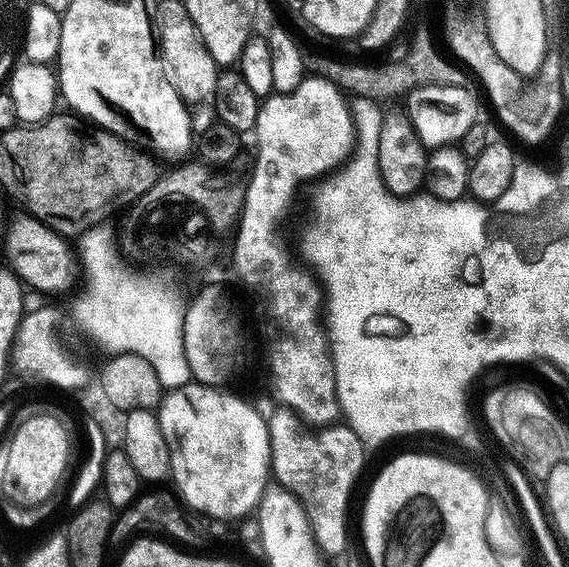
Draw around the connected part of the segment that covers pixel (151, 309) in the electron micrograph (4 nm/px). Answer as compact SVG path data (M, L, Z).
M107 225L89 227L83 231L76 245L76 259L80 264L80 283L82 288L74 295L70 303L70 315L74 323L95 343L103 347L110 355L135 355L144 357L152 369L156 369L156 377L163 388L182 387L191 382L186 354L182 348L182 317L184 299L178 296L174 283L170 279L162 279L158 271L137 271L122 260L118 247L114 244L114 231Z

